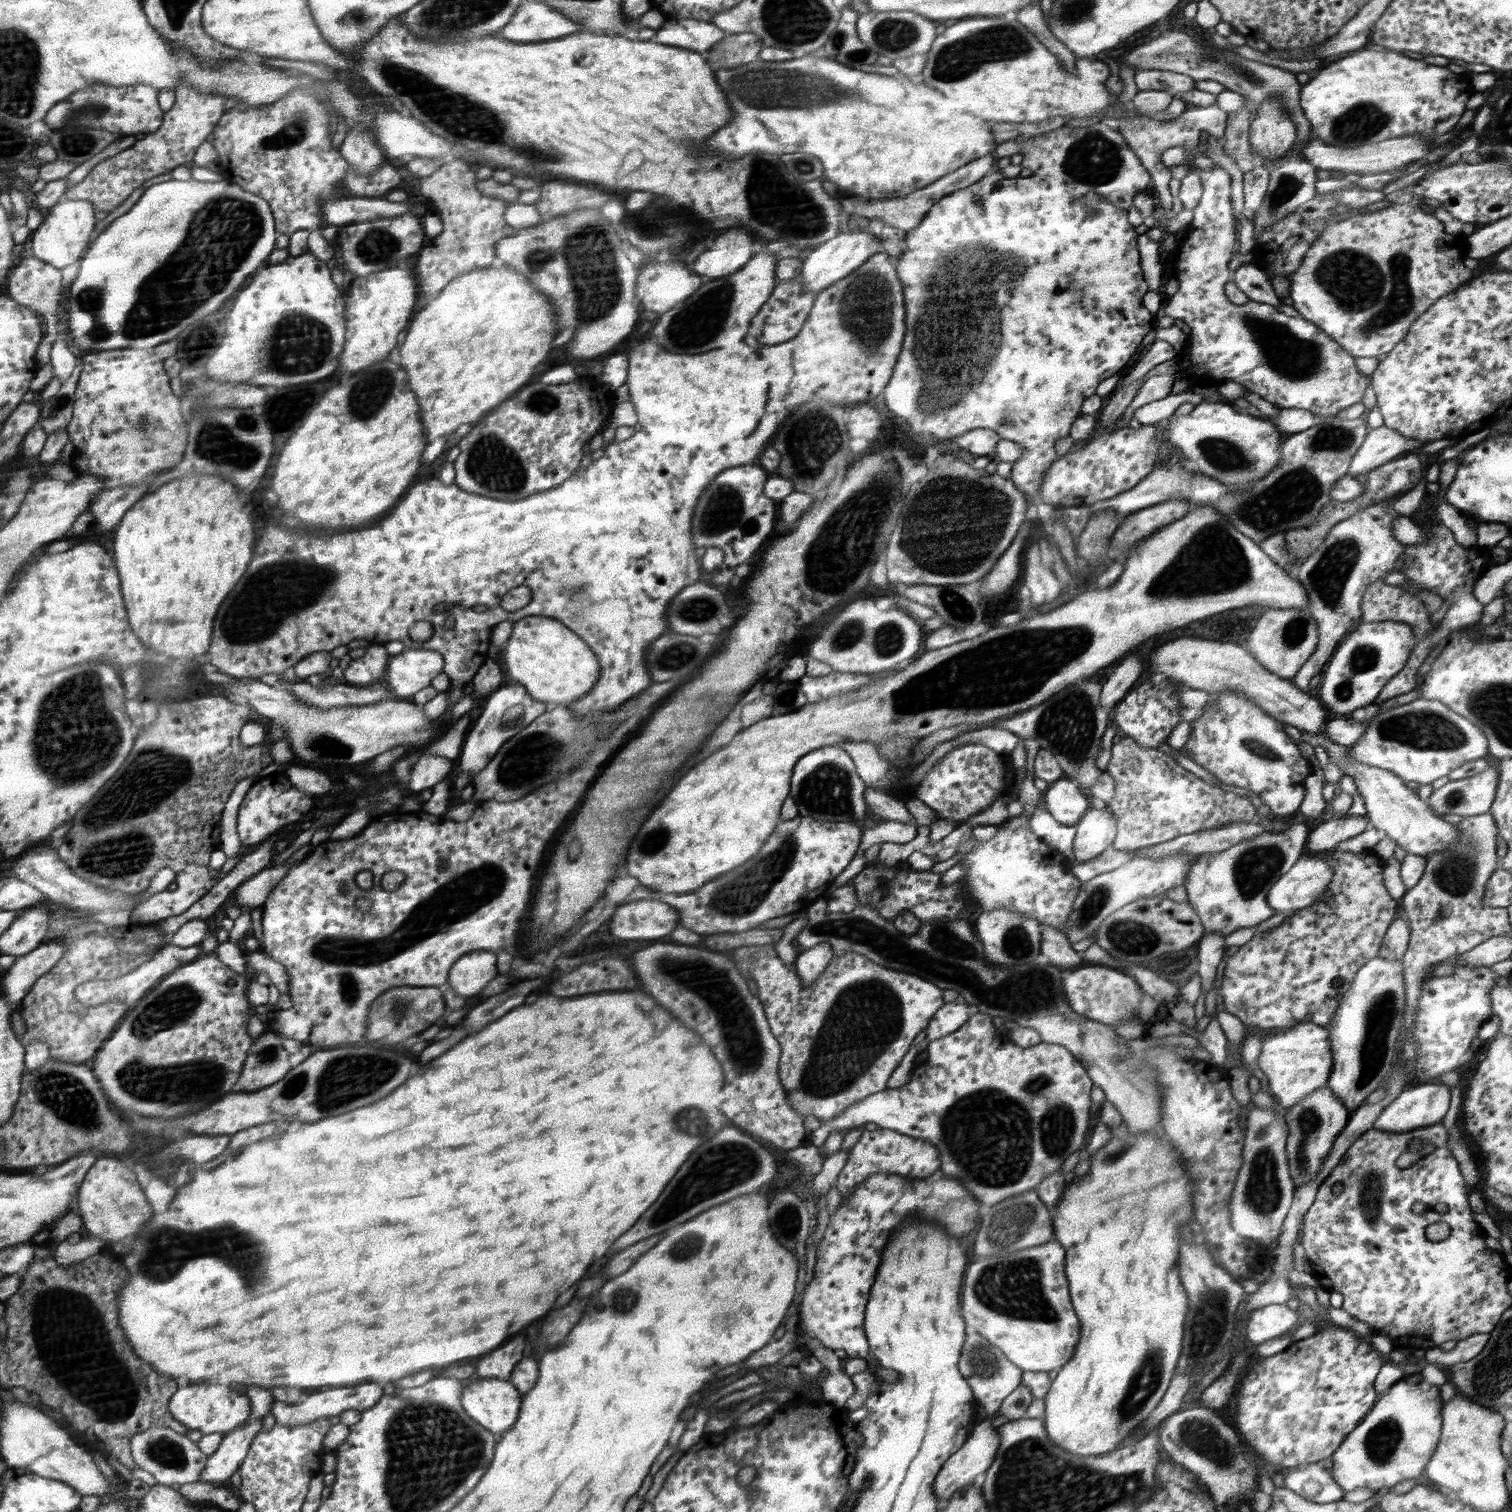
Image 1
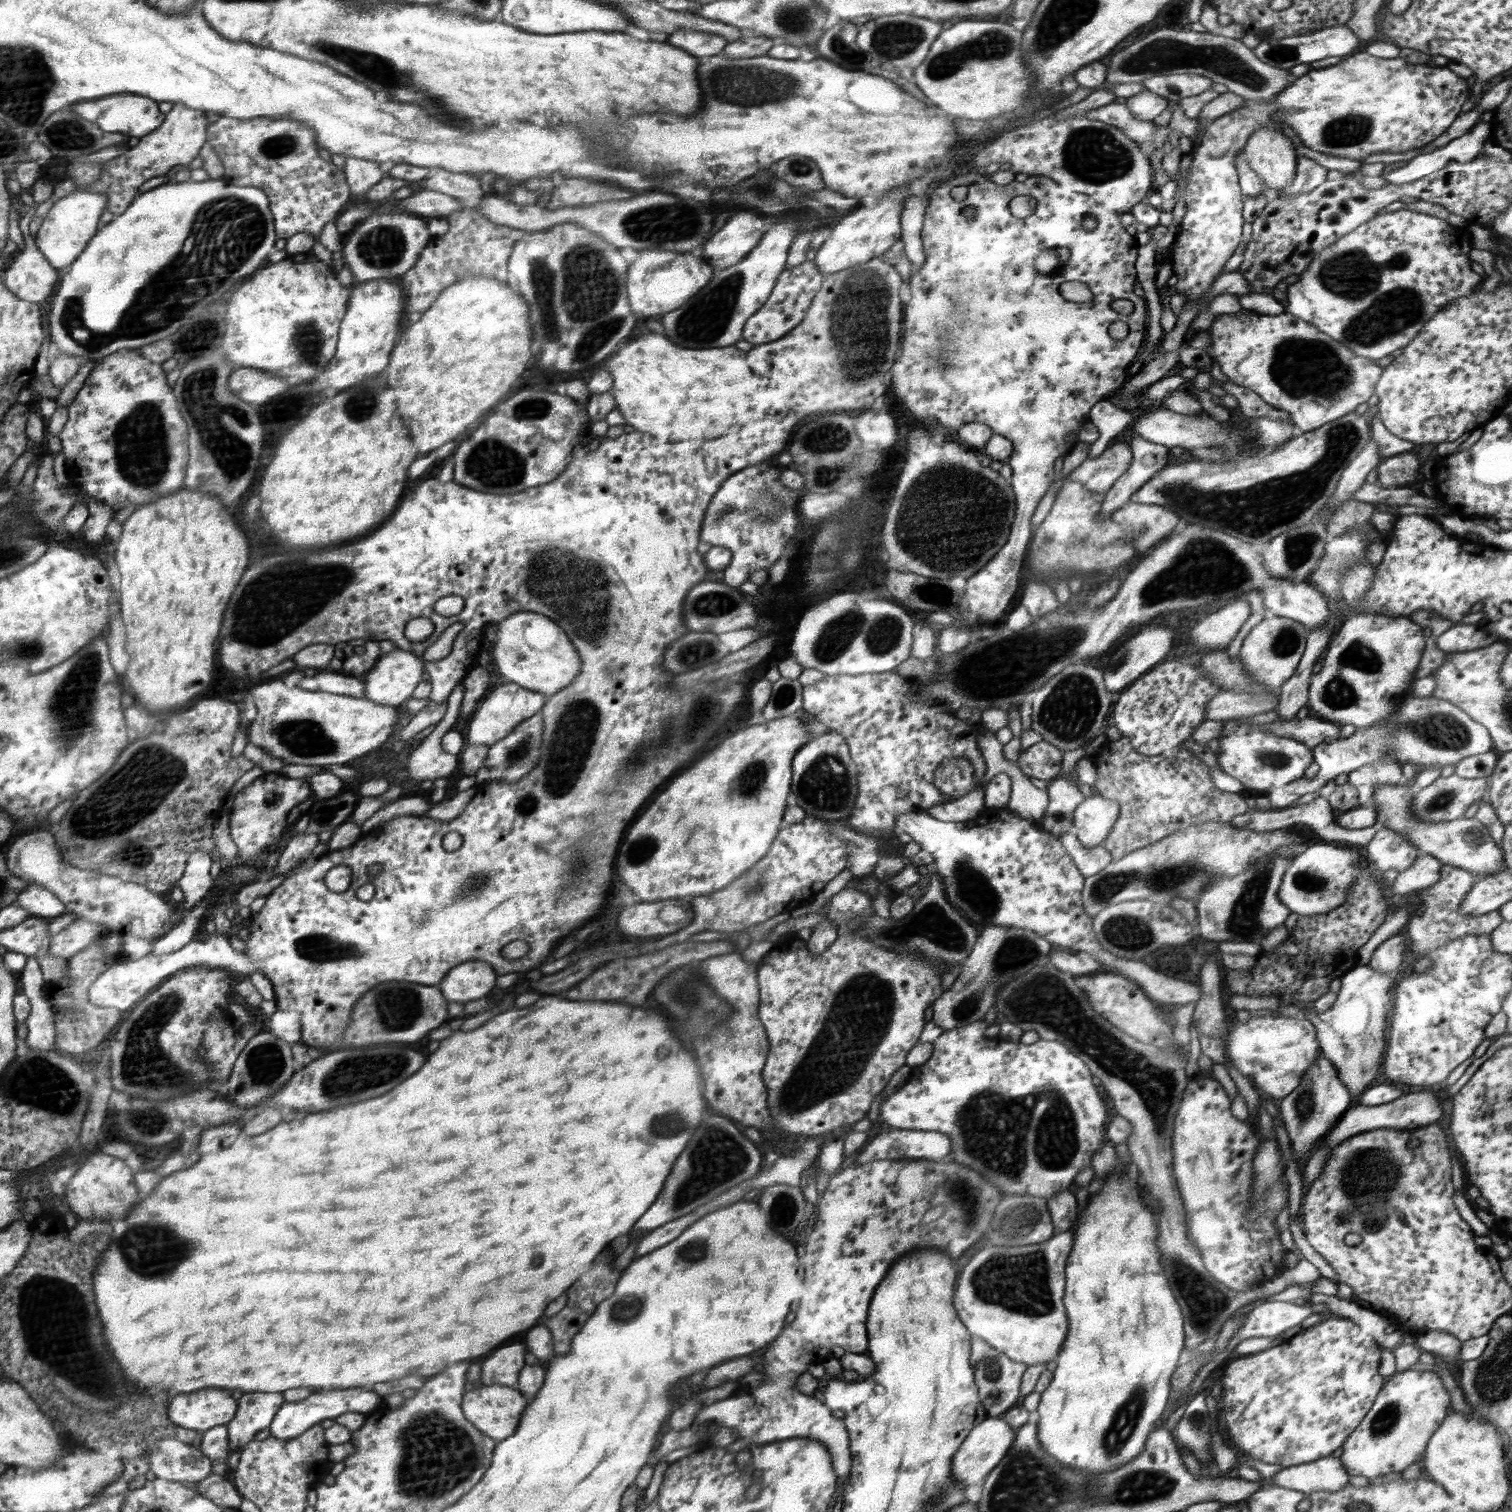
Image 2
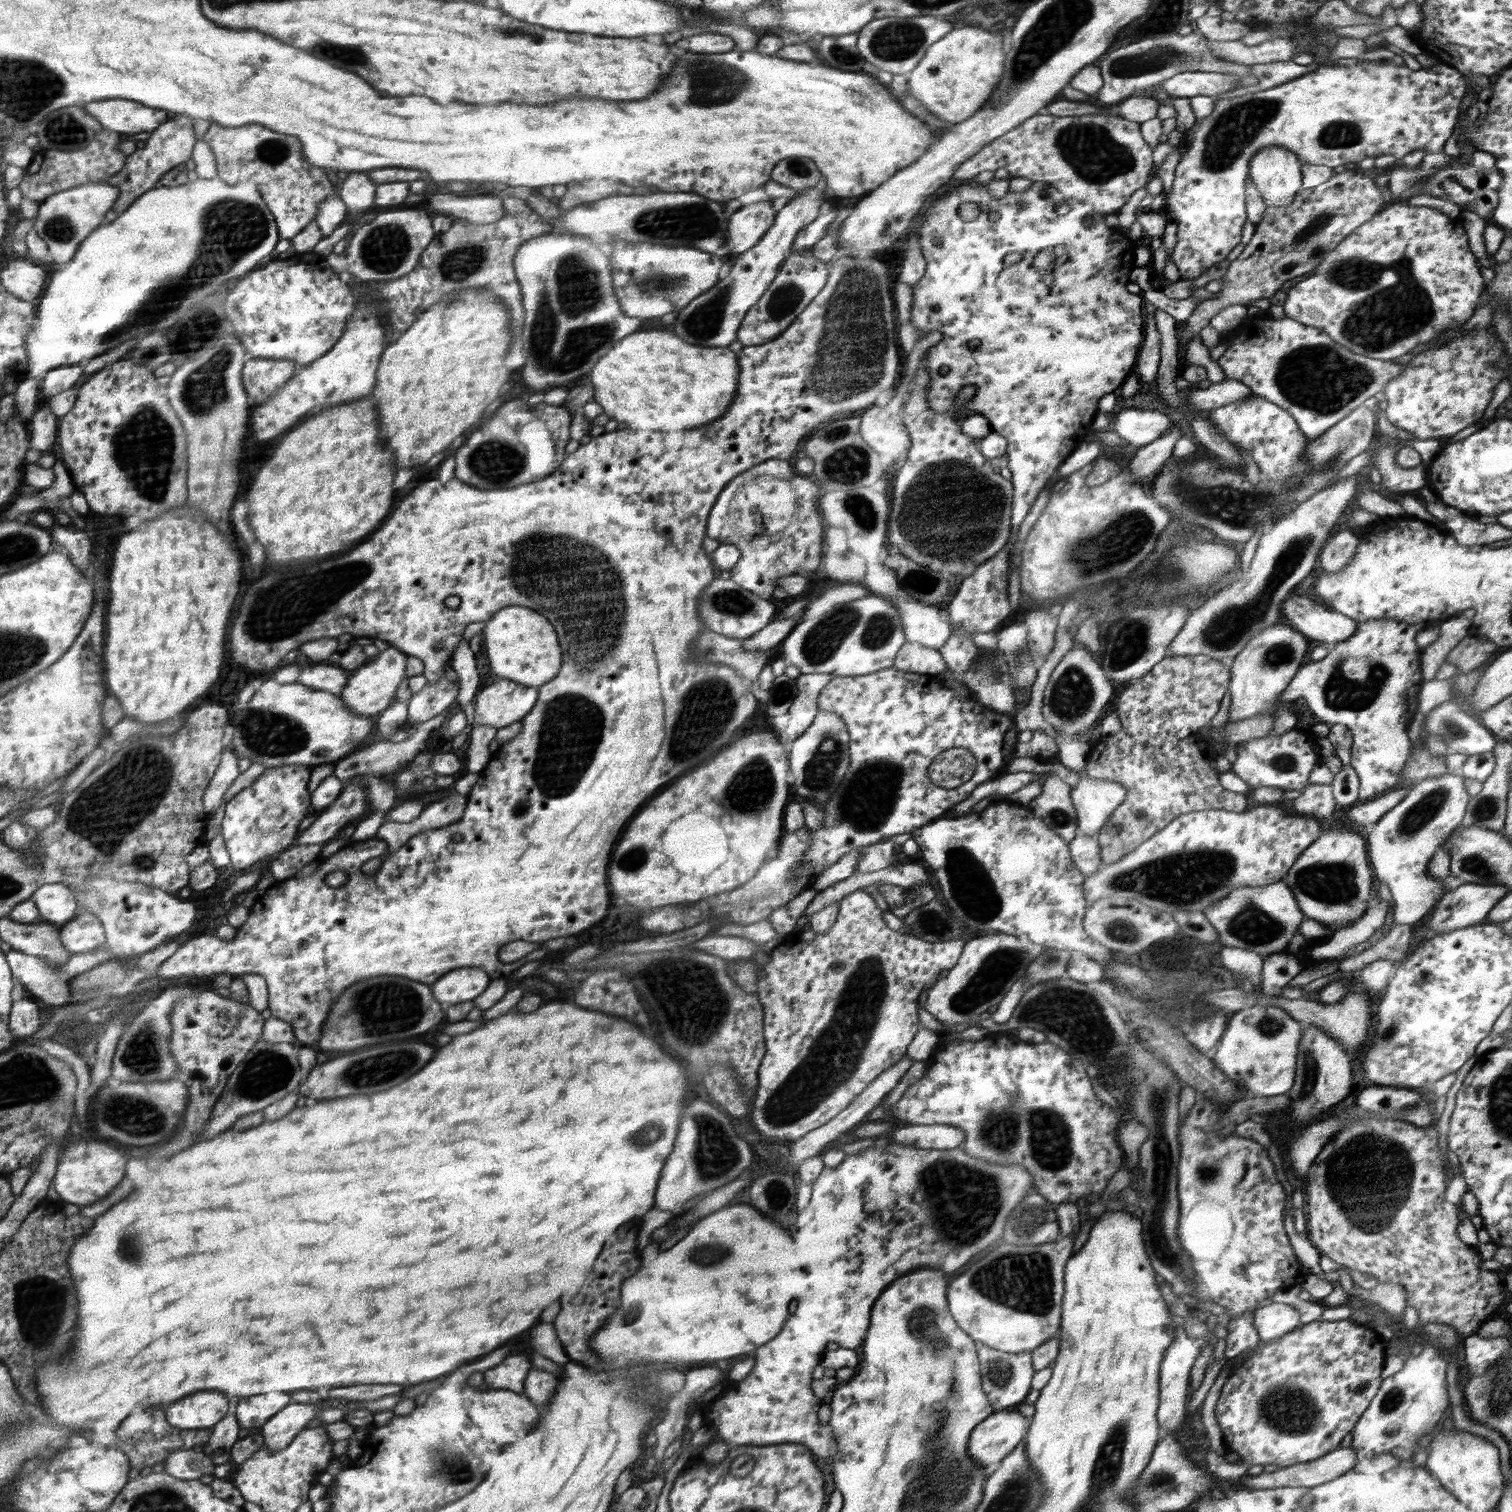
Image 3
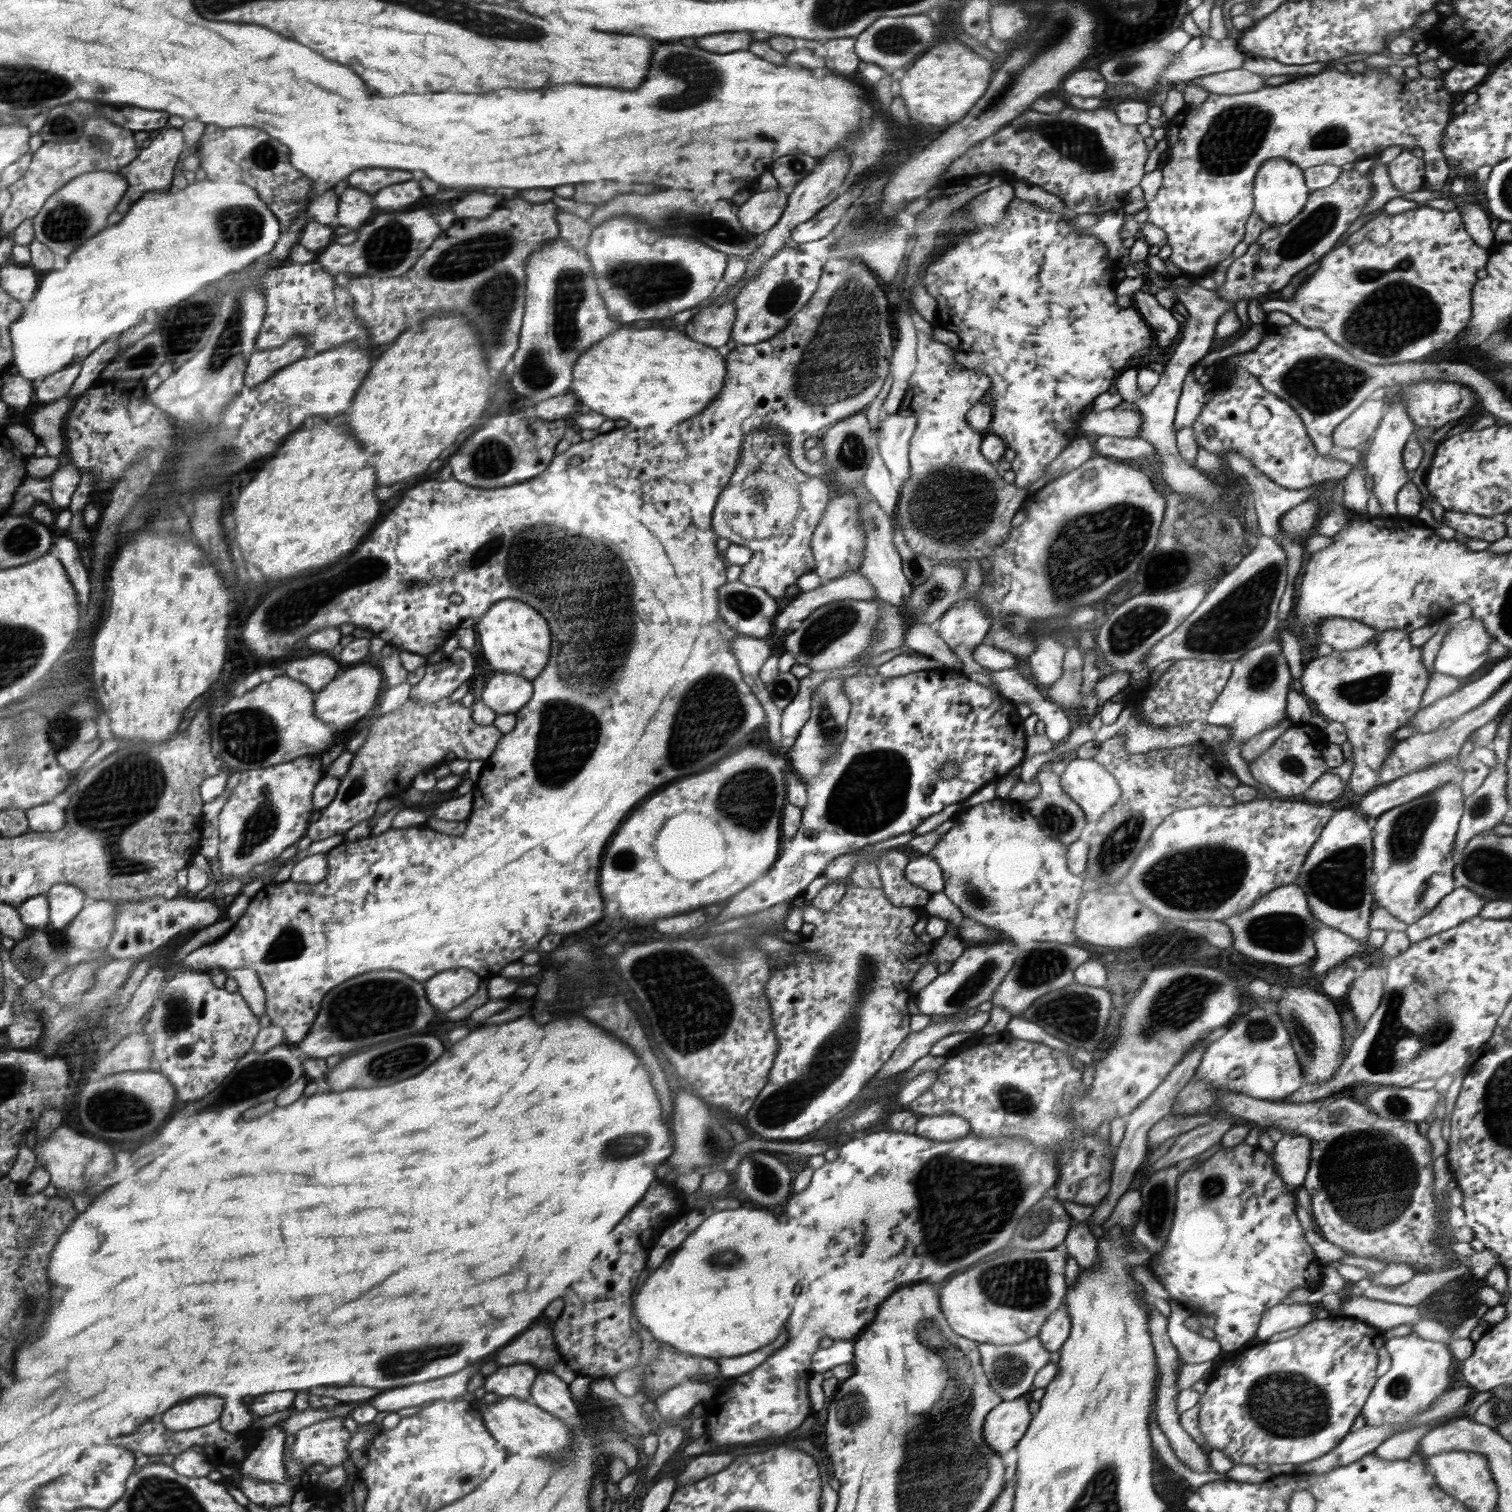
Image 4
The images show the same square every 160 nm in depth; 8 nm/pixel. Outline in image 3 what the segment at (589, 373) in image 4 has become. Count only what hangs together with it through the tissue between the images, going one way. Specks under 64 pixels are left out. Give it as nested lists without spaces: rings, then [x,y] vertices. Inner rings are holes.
[[[644,330],[622,338],[598,366],[590,372],[590,382],[594,384],[594,400],[604,408],[604,414],[610,419],[625,422],[636,430],[651,430],[664,434],[690,430],[696,426],[709,424],[730,409],[735,394],[738,393],[740,364],[732,348],[702,348],[686,344],[676,334],[666,330]]]

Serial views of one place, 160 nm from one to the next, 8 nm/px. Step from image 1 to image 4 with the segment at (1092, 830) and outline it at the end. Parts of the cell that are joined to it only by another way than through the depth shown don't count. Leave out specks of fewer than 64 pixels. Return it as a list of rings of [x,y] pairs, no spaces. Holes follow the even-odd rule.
[[[1072,755],[1066,759],[1066,762],[1066,769],[1061,775],[1061,782],[1065,793],[1085,811],[1087,822],[1094,822],[1100,819],[1102,814],[1110,807],[1114,807],[1118,799],[1120,799],[1121,788],[1118,781],[1093,758],[1080,759]]]

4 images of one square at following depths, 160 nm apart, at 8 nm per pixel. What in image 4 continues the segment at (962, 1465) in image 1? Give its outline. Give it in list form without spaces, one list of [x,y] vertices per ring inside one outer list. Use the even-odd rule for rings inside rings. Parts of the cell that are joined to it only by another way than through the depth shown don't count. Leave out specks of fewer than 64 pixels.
[[[1023,1396],[1002,1401],[985,1418],[985,1443],[998,1455],[1010,1452],[1028,1432],[1033,1420],[1028,1404]]]

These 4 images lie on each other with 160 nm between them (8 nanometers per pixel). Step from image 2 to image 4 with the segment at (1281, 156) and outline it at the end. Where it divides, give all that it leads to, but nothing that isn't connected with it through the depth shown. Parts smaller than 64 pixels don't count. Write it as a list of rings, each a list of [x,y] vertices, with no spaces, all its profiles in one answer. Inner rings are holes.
[[[1273,158],[1262,164],[1253,183],[1253,212],[1266,226],[1280,226],[1290,222],[1306,204],[1309,192],[1305,185],[1303,170],[1293,162],[1283,158]]]

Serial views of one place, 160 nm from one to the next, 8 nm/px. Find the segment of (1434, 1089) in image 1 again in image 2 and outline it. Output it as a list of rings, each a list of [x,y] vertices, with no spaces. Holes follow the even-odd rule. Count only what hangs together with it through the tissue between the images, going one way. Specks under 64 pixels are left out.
[[[1412,1091],[1412,1093],[1402,1095],[1399,1099],[1393,1100],[1392,1102],[1373,1107],[1358,1105],[1347,1109],[1340,1117],[1338,1124],[1330,1128],[1328,1134],[1322,1138],[1318,1149],[1322,1147],[1338,1147],[1342,1142],[1350,1139],[1352,1136],[1373,1130],[1374,1128],[1410,1130],[1425,1127],[1437,1122],[1441,1116],[1442,1108],[1438,1103],[1436,1094],[1432,1091]]]

